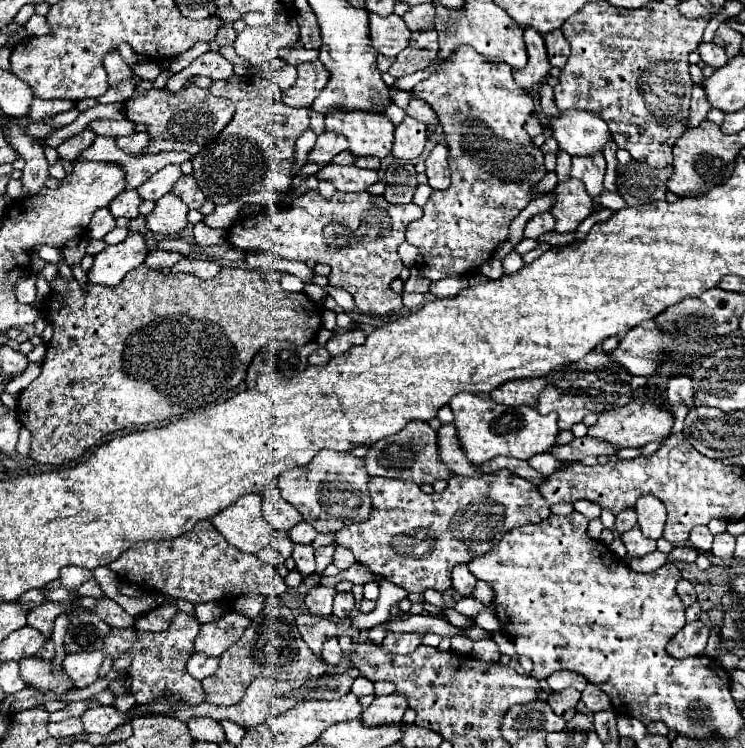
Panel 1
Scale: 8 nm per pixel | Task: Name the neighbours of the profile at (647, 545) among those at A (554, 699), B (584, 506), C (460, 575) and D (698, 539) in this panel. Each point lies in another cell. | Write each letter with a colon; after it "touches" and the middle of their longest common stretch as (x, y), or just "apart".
A: apart
B: apart
C: apart
D: apart

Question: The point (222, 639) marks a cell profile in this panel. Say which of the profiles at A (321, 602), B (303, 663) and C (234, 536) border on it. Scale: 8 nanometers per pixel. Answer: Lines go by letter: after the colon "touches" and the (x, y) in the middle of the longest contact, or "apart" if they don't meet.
A: apart
B: touches (237, 639)
C: apart

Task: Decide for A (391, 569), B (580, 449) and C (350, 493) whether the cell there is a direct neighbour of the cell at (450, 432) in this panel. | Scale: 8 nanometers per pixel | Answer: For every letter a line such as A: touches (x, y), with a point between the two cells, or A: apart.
A: touches (467, 475)
B: apart
C: apart

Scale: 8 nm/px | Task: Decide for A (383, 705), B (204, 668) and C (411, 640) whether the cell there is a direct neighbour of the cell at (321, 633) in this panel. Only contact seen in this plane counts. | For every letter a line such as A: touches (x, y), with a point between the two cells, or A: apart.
A: apart
B: apart
C: apart

